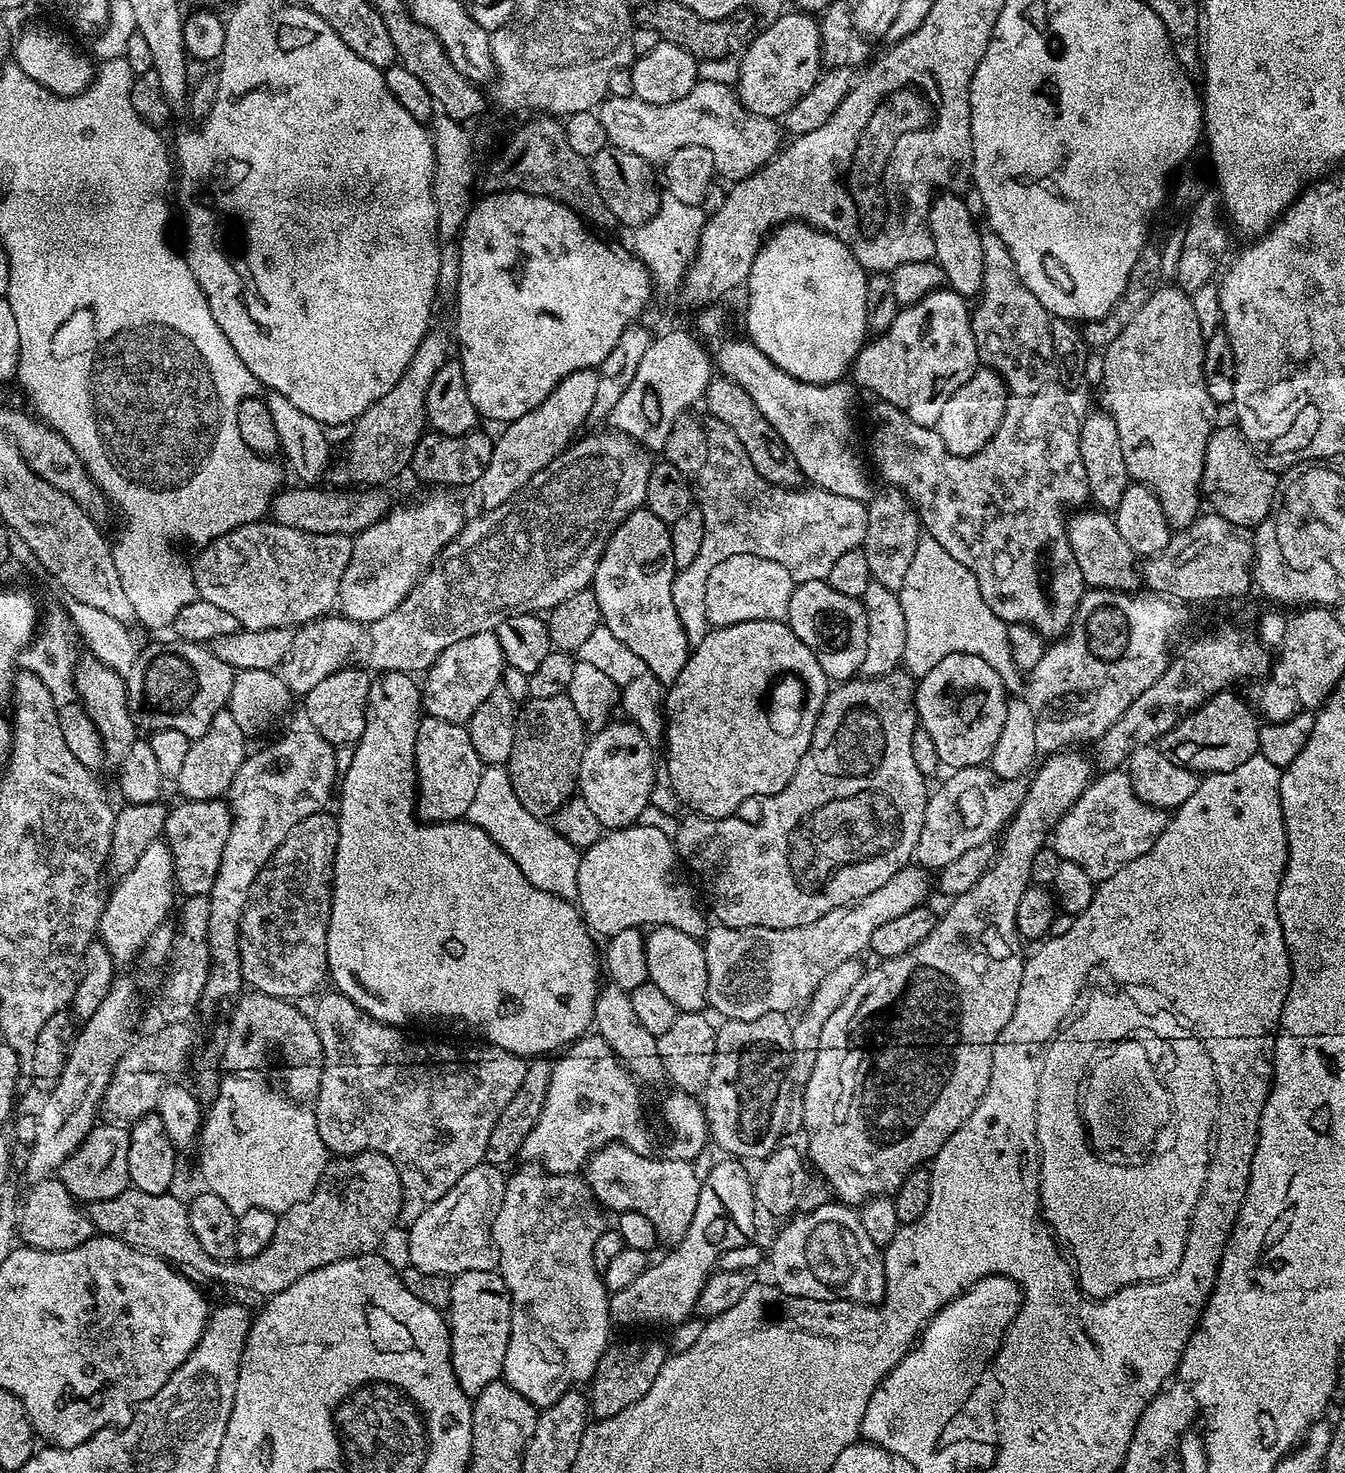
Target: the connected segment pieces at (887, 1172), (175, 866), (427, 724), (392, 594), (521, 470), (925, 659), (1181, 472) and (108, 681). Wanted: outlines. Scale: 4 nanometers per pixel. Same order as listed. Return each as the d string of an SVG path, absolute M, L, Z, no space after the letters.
M1065 750L1047 757L1048 760L1044 765L1041 763L1035 769L1036 777L1028 784L1028 789L1024 792L1024 797L1020 800L1020 805L1016 808L1016 814L1004 834L1004 842L998 846L998 855L992 861L988 872L982 876L966 894L955 897L948 908L945 916L941 915L937 919L934 930L914 950L910 950L901 956L895 956L889 960L881 959L877 968L869 967L861 978L864 984L858 982L860 988L854 986L847 997L834 1014L831 1014L829 1020L822 1026L821 1046L817 1052L817 1062L814 1063L813 1073L810 1074L809 1080L802 1084L804 1090L804 1108L802 1107L802 1128L806 1133L808 1131L808 1148L806 1147L806 1156L810 1161L811 1167L831 1187L831 1191L839 1197L841 1201L852 1202L848 1200L863 1201L865 1198L874 1196L892 1196L906 1182L906 1178L921 1166L927 1165L932 1157L942 1150L942 1146L974 1114L974 1110L979 1106L982 1094L986 1094L990 1074L992 1073L992 1046L996 1043L998 1034L1010 1022L1014 1014L1014 1006L1018 1002L1018 986L1024 977L1025 953L1020 953L1021 934L1016 928L1016 915L1018 914L1018 902L1022 902L1022 894L1029 887L1031 881L1031 866L1034 863L1034 856L1038 854L1040 848L1049 843L1050 833L1055 829L1065 812L1069 812L1074 806L1074 802L1083 794L1090 782L1088 776L1089 765L1079 760L1075 756L1075 751Z
M227 799L218 800L189 800L180 805L169 807L168 817L164 822L162 839L167 844L172 855L172 870L174 884L177 889L184 891L185 897L207 896L214 886L214 878L218 874L218 866L222 862L222 850L226 850L226 838L230 838L232 825L232 810Z
M425 715L416 728L418 795L414 811L417 817L425 822L456 822L467 817L470 802L474 802L474 794L478 794L478 782L485 767L464 724Z
M428 496L417 504L408 504L405 508L393 507L387 516L365 532L360 532L352 542L350 564L346 574L342 574L338 597L339 615L355 620L361 626L371 626L378 618L386 618L394 606L398 606L408 596L416 581L432 567L434 561L443 553L444 547L456 539L460 529L466 523L466 515L448 496Z
M579 368L558 382L554 390L534 410L522 414L522 418L511 421L499 437L495 437L490 456L490 466L478 481L480 500L485 509L502 506L509 493L496 488L515 490L524 488L546 466L569 448L574 440L572 431L592 415L594 398L598 394L599 371L596 368Z
M921 535L898 595L902 614L906 614L906 650L902 664L914 678L934 670L942 658L955 652L979 656L980 640L976 640L976 632L984 636L984 644L992 644L992 636L996 636L992 628L1008 632L1009 625L986 606L978 590L976 575L962 566L962 562L950 558L948 551L933 536Z
M1160 286L1153 291L1146 306L1126 322L1122 334L1118 334L1118 338L1114 338L1114 342L1102 352L1106 410L1118 426L1118 442L1122 446L1126 470L1135 483L1148 485L1158 498L1169 525L1176 530L1188 528L1201 515L1206 446L1217 423L1218 406L1210 398L1210 390L1206 390L1204 377L1205 339L1206 333L1198 326L1198 314L1191 295L1175 286Z
M89 658L77 665L74 672L74 687L79 703L83 705L100 735L105 759L112 760L114 764L119 763L138 738L138 726L128 706L127 683L115 670L94 658Z

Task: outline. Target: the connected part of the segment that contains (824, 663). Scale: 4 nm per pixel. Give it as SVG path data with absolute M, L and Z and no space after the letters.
M822 580L796 584L786 623L797 638L810 646L816 659L815 667L819 671L821 668L832 682L851 680L860 672L866 658L866 614L863 603L857 597L838 594L838 590Z

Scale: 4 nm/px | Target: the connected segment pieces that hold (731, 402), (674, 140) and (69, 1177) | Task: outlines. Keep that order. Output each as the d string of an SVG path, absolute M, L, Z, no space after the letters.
M713 378L704 391L703 403L708 403L708 416L722 422L734 430L734 438L742 442L754 470L762 474L771 484L781 486L796 486L801 483L802 475L795 458L788 452L786 442L779 436L778 431L762 416L761 410L751 401L750 395L729 378Z
M700 80L686 98L669 104L642 102L634 94L626 98L608 96L600 101L598 115L615 147L649 162L668 160L682 146L706 146L714 154L717 173L728 182L753 176L770 164L782 147L782 128L773 117L747 112L729 85L709 80Z
M107 1122L97 1123L80 1147L58 1169L58 1178L77 1201L106 1200L122 1194L128 1187L128 1163L130 1162L130 1131L127 1127Z

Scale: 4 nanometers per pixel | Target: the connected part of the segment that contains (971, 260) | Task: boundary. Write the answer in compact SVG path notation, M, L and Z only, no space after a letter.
M941 191L928 207L927 222L936 251L934 259L944 271L947 287L962 297L976 298L982 286L981 229L972 221L972 212L964 198L954 192Z

